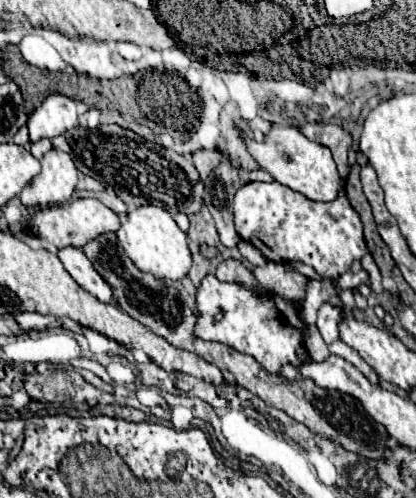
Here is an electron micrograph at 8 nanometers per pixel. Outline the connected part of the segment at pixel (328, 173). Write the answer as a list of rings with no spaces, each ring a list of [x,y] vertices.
[[[273,126],[263,142],[255,142],[255,140],[245,140],[245,142],[249,154],[279,184],[303,194],[305,198],[311,198],[313,202],[331,202],[339,196],[341,176],[337,172],[331,152],[325,146],[307,140],[297,128]]]

